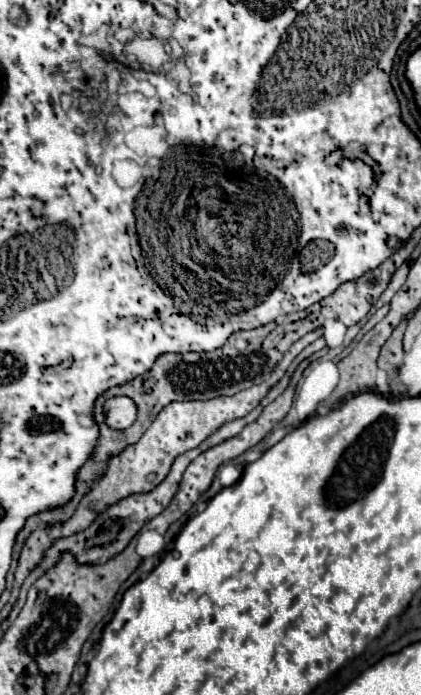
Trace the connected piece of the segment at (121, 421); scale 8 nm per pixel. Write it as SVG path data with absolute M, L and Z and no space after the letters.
M111 397L105 401L105 423L111 429L127 429L135 423L137 405L129 397Z

